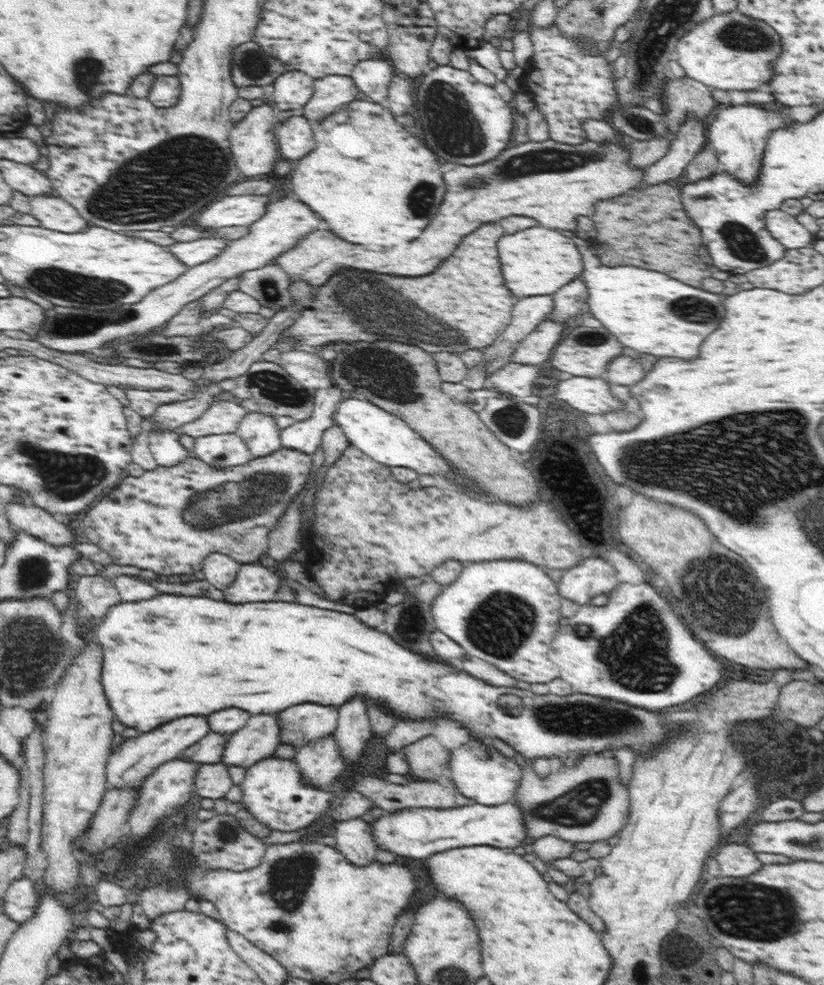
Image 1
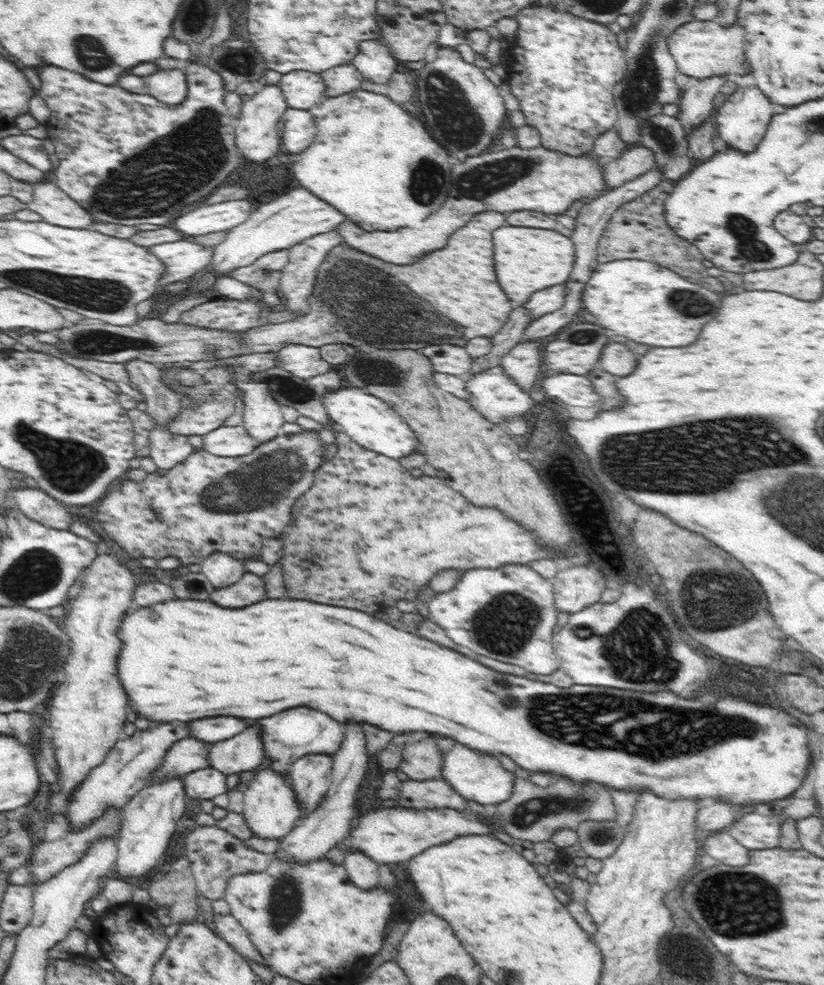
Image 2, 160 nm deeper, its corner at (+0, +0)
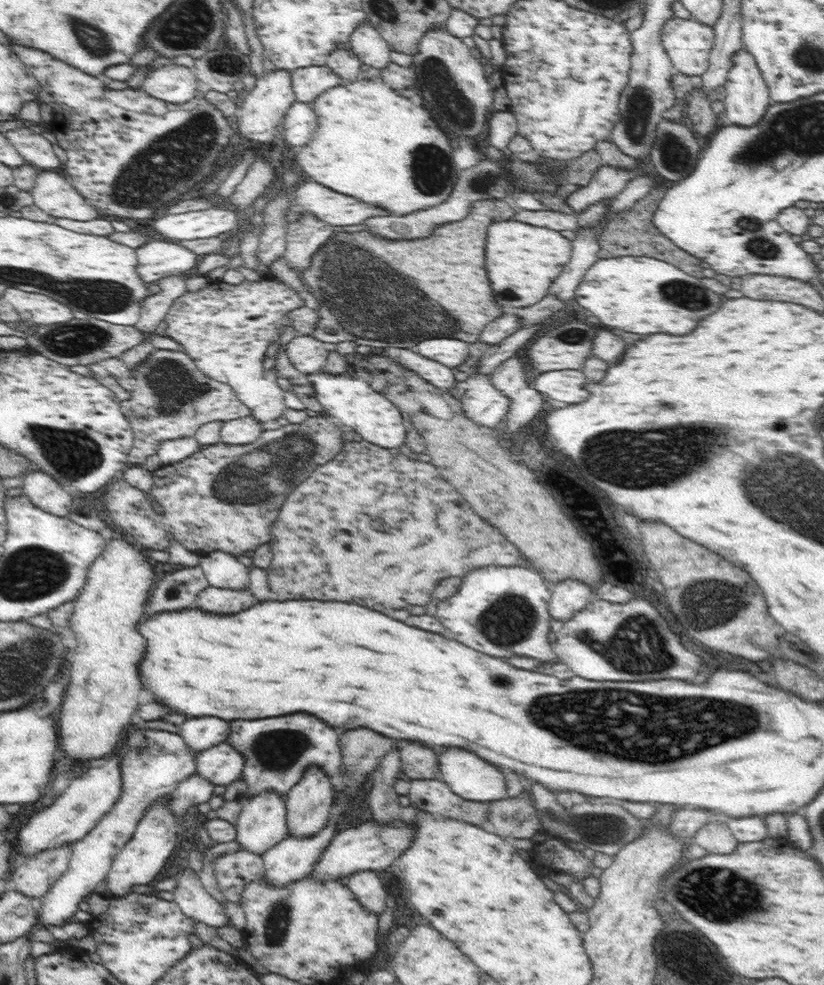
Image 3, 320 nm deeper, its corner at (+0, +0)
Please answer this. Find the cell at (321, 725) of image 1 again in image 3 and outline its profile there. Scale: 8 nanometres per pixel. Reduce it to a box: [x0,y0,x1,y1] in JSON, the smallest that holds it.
[226,714,343,799]

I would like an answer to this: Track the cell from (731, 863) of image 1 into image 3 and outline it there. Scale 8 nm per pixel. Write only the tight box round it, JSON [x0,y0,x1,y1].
[693,822,739,854]

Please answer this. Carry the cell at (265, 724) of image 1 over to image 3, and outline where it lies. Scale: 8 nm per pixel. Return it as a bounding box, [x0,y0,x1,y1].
[195,741,244,785]

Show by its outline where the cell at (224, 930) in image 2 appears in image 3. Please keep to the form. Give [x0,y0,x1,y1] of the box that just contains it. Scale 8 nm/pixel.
[172,867,229,928]

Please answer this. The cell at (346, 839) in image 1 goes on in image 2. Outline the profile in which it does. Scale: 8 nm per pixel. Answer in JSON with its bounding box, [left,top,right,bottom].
[343,850,380,890]

